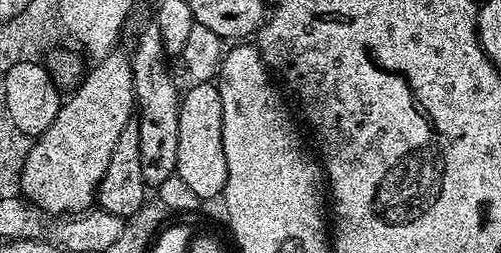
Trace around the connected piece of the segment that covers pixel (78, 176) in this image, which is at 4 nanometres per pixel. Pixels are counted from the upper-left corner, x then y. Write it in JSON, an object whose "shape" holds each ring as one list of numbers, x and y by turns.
{"shape":[[115,48,93,65,94,70,87,69,82,81,71,93,75,94,63,101,56,120,52,120,52,125,37,135,22,165,21,197,47,216,73,216,95,205,98,185,108,168,108,160,112,160,112,148,116,148,116,140,120,140,124,124,132,121,136,110,130,54,122,48]]}

